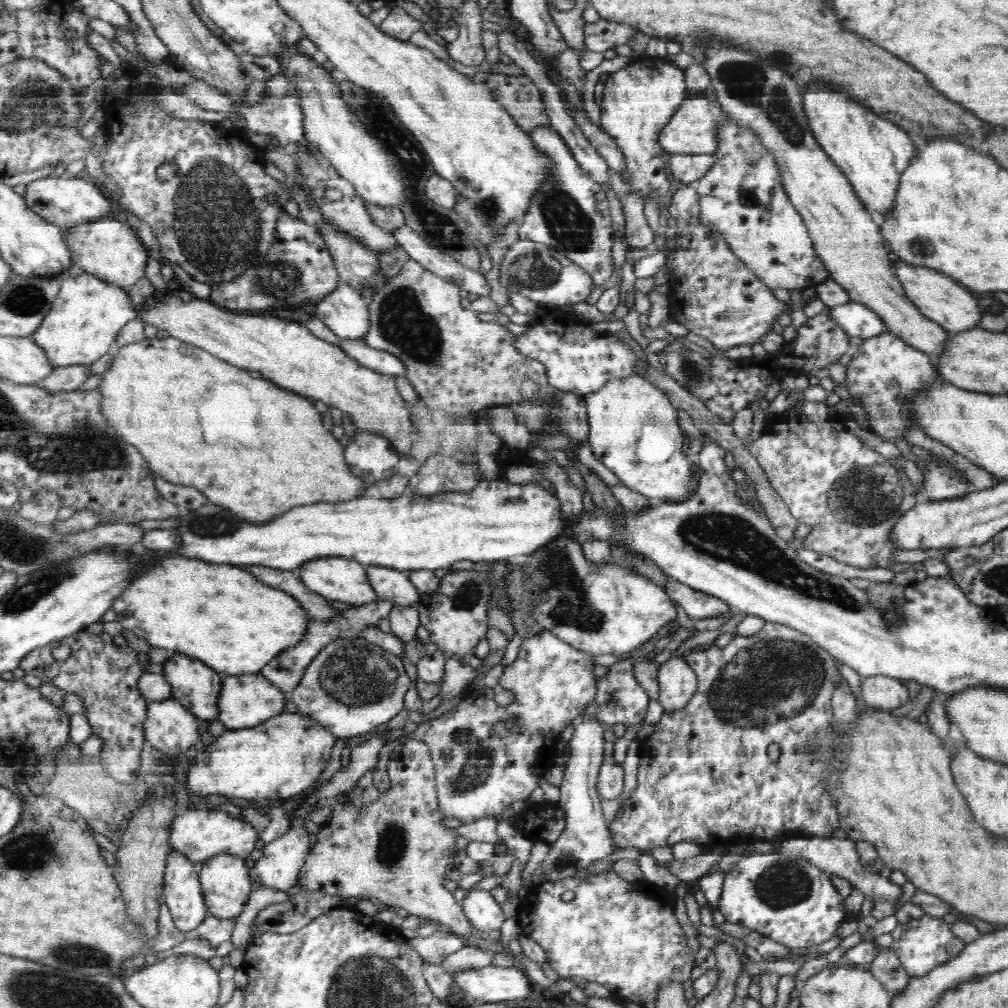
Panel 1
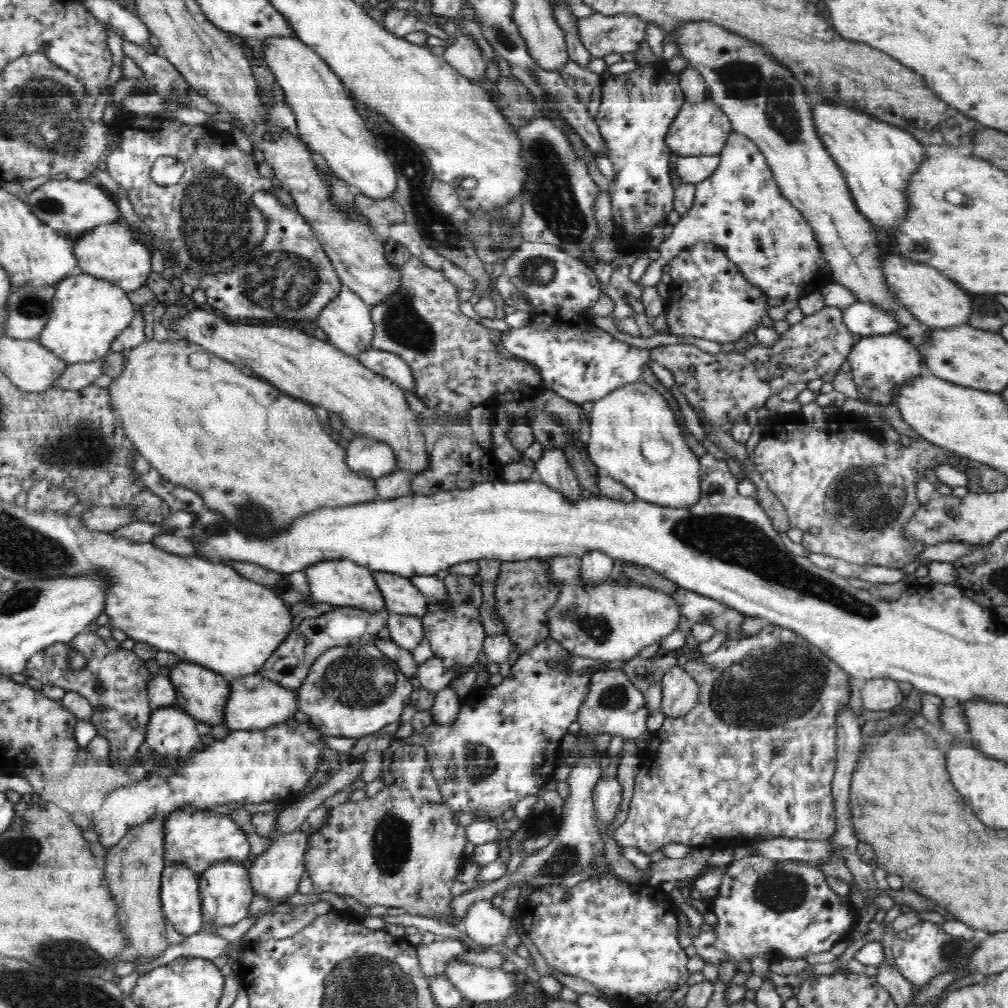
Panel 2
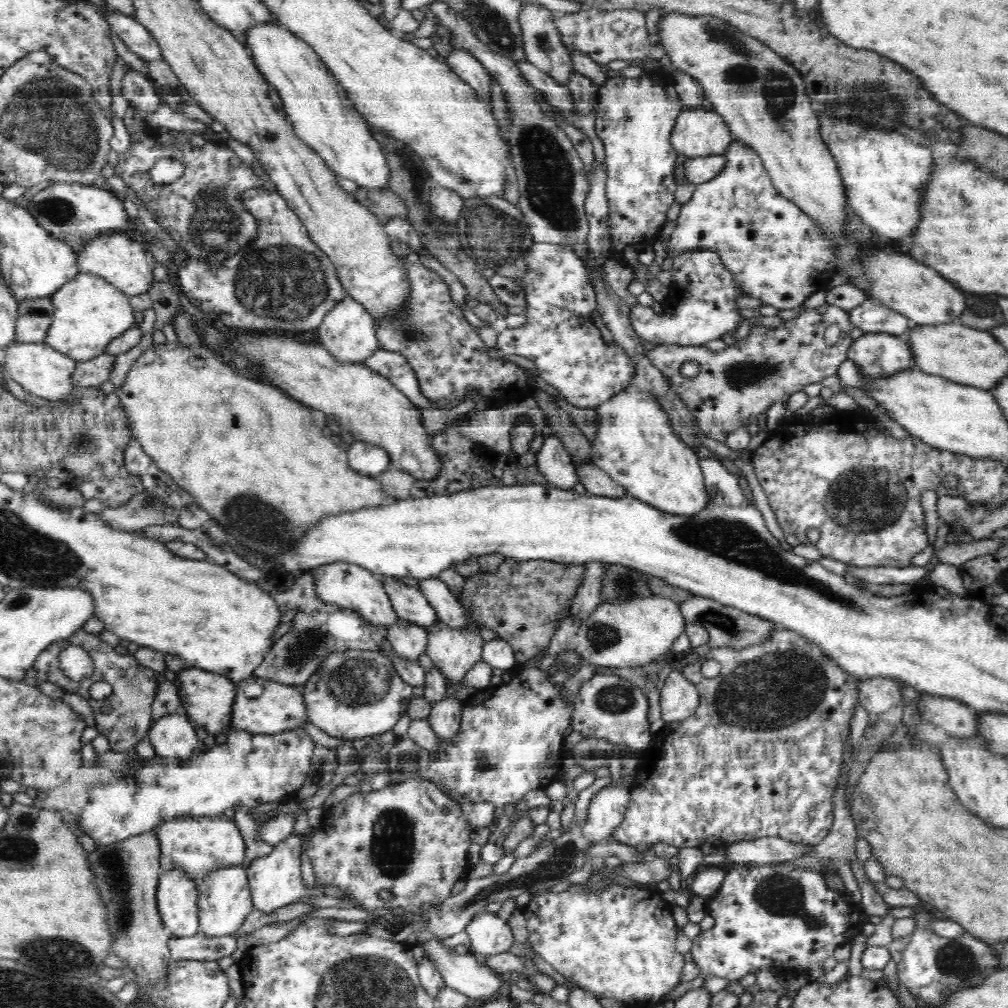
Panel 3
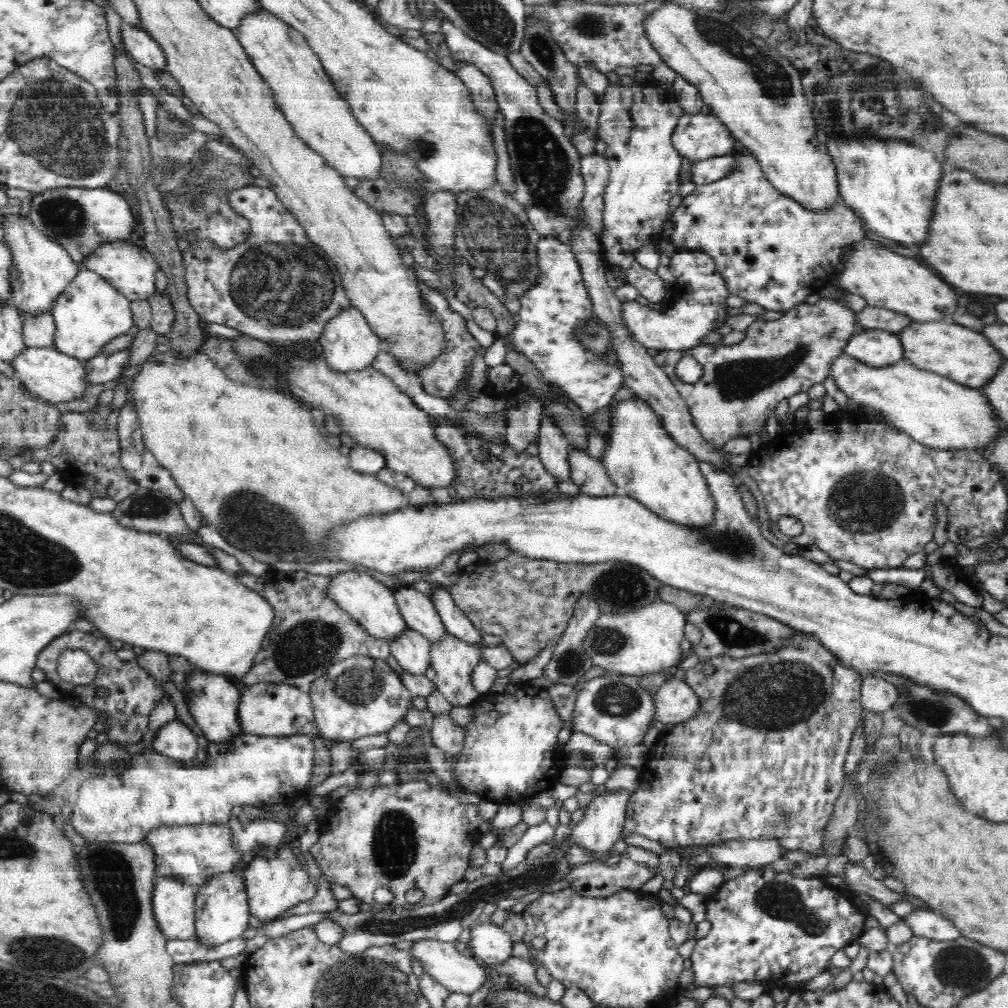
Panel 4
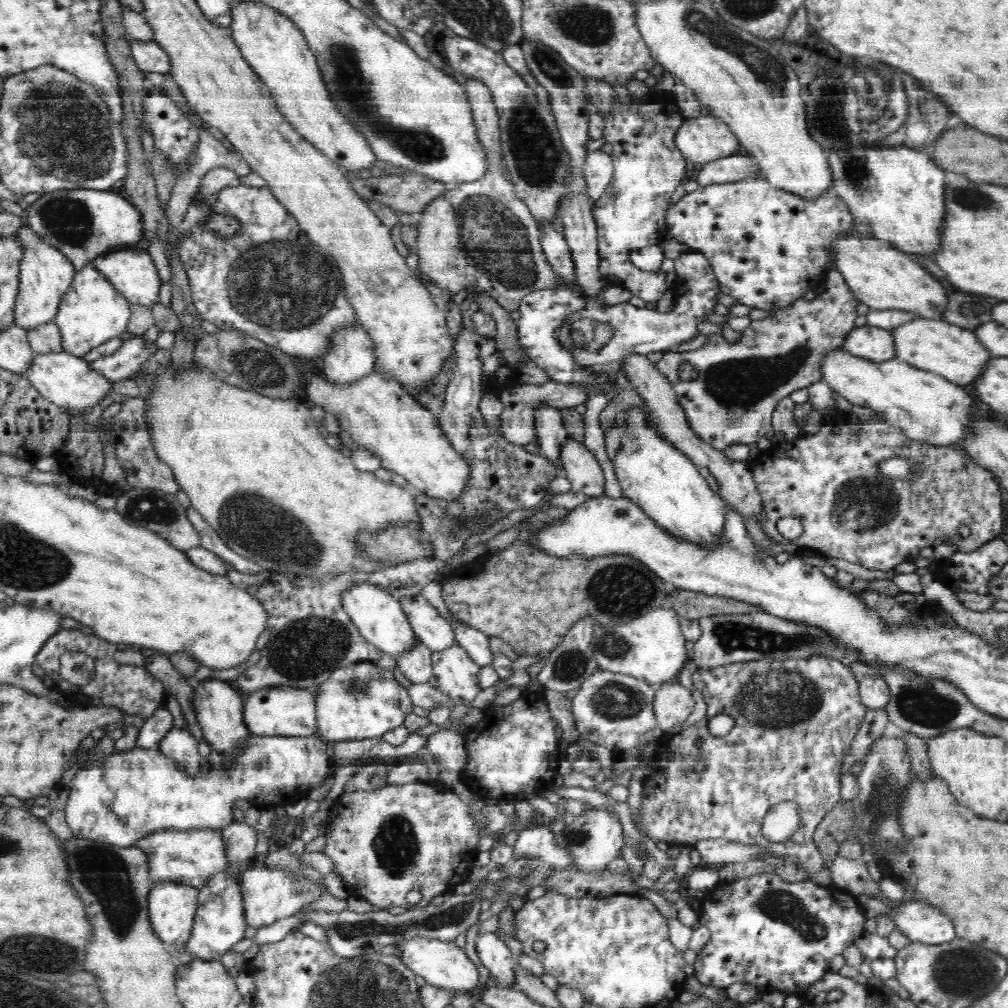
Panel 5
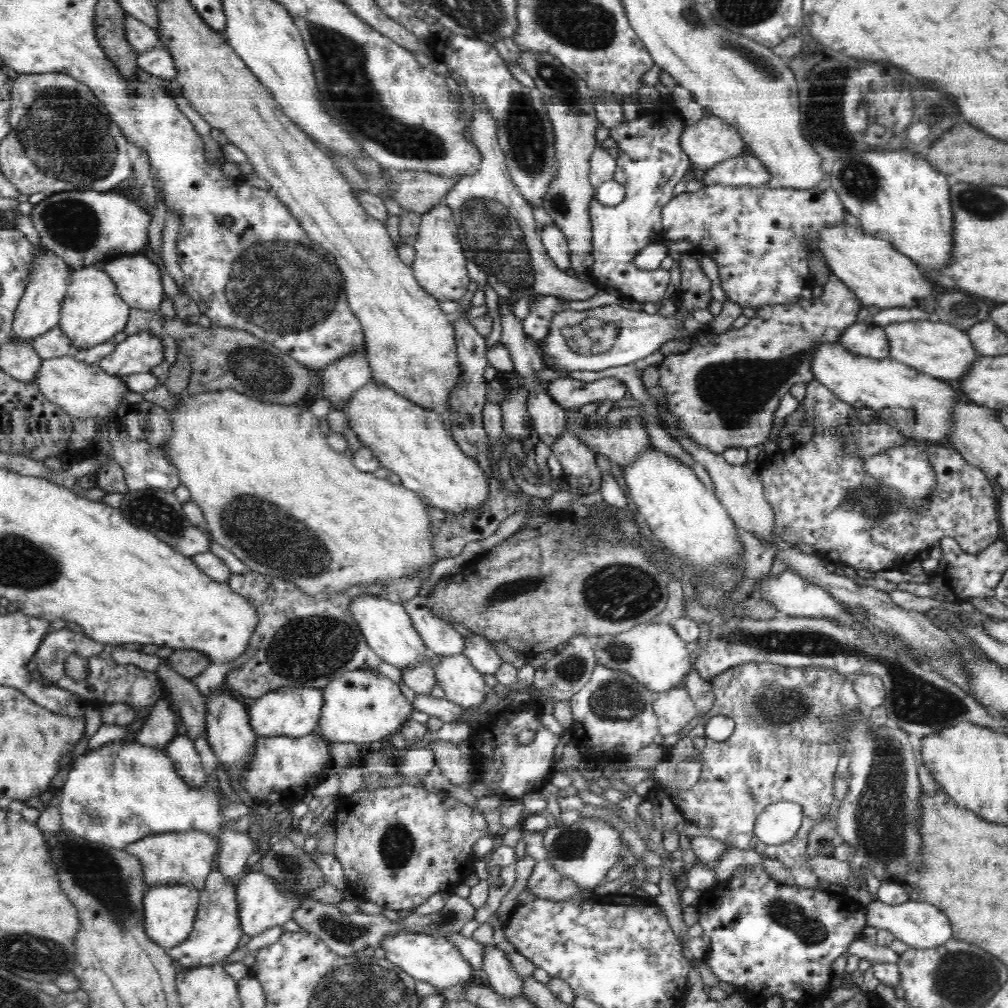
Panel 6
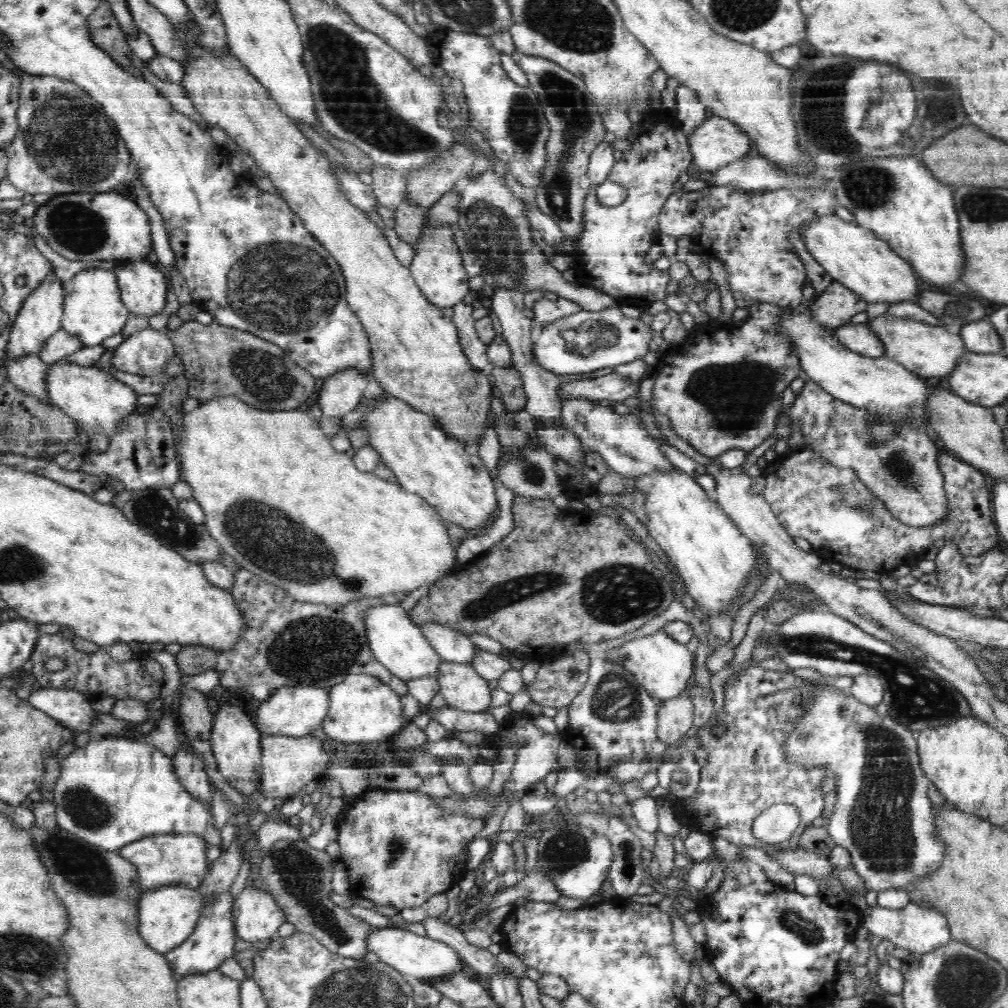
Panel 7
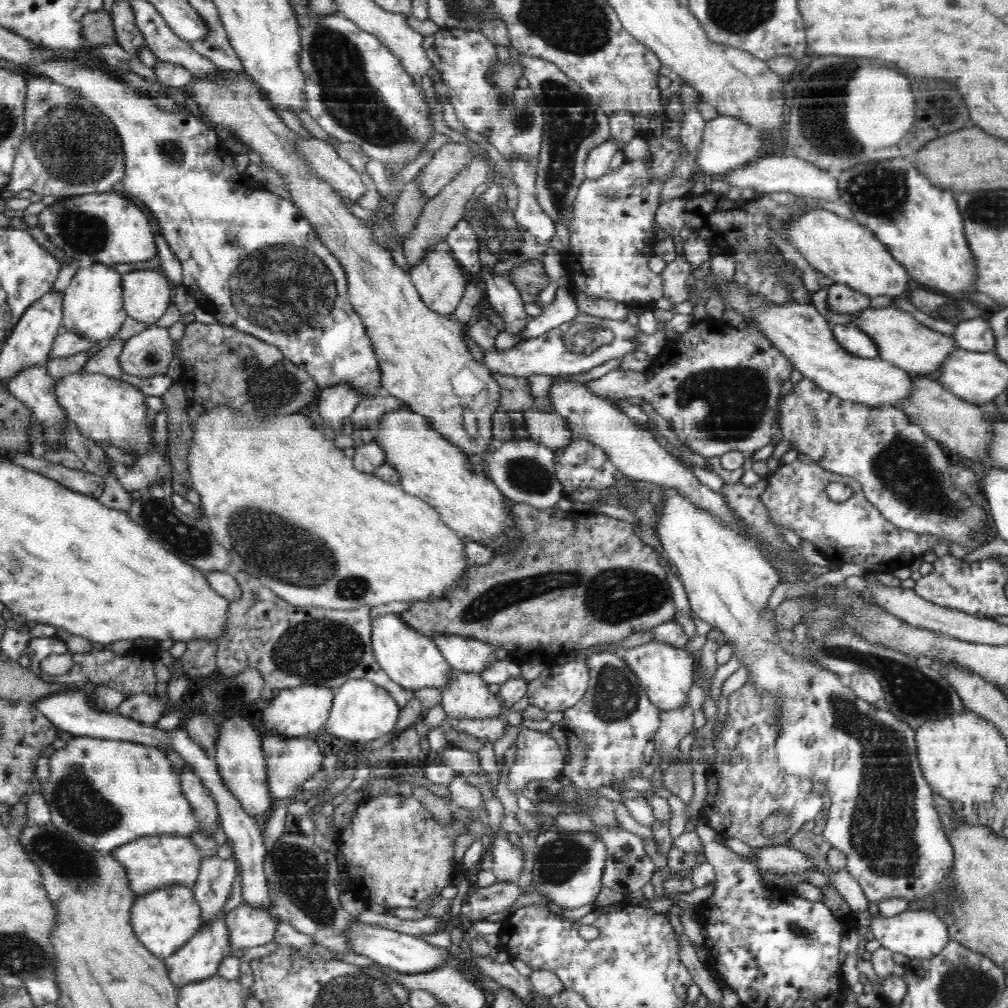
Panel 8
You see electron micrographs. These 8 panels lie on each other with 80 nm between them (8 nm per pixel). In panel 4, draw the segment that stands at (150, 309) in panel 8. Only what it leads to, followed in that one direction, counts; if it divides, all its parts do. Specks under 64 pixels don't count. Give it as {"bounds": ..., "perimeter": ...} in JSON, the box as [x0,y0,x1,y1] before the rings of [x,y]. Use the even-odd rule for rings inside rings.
{"bounds":[81,240,159,302],"perimeter":[[[114,240],[108,244],[100,244],[81,261],[88,270],[104,277],[116,290],[120,291],[130,302],[134,300],[149,300],[150,296],[156,292],[154,276],[159,269],[154,256],[143,247],[130,242],[129,240]]]}

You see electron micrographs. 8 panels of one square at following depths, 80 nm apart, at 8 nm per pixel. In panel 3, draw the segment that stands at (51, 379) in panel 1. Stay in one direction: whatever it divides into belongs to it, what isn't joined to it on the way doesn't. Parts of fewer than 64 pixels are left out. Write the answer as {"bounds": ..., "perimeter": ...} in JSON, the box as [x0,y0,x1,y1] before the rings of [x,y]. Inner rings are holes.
{"bounds":[69,353,116,388],"perimeter":[[[104,353],[95,359],[78,362],[69,376],[74,388],[98,387],[110,380],[116,355]]]}

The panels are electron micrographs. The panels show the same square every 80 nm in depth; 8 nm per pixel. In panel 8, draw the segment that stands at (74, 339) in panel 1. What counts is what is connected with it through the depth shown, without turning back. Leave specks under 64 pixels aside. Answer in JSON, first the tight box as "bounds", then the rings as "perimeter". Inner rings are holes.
{"bounds":[62,263,127,343],"perimeter":[[[102,263],[80,266],[64,291],[62,328],[100,343],[114,338],[127,317],[123,307],[121,275]]]}

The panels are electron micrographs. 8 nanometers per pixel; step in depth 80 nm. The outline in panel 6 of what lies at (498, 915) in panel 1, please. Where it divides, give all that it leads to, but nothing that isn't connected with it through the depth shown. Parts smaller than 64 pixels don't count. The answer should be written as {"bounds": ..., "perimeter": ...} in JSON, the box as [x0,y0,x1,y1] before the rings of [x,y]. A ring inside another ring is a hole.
{"bounds":[484,943,523,996],"perimeter":[[[495,943],[484,945],[484,972],[488,975],[489,986],[500,996],[523,996],[522,978],[515,971],[512,963],[507,959],[506,953],[499,949]]]}

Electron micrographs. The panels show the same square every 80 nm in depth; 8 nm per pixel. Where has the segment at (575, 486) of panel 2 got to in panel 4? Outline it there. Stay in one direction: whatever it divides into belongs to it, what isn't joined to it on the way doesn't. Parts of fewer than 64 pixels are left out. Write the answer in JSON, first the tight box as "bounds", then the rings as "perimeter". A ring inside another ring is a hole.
{"bounds":[537,413,571,482],"perimeter":[[[548,413],[541,414],[537,436],[538,457],[544,468],[554,476],[556,482],[571,480],[571,465],[568,462],[570,443],[558,425],[554,425],[554,419]]]}

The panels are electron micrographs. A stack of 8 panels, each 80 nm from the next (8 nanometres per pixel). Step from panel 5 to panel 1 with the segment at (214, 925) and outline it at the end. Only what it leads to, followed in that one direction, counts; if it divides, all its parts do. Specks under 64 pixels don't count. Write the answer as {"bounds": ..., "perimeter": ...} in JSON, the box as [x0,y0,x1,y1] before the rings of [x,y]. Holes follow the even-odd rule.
{"bounds":[199,852,252,919],"perimeter":[[[228,852],[214,853],[202,864],[199,869],[199,881],[203,889],[204,900],[207,905],[207,914],[222,919],[236,919],[248,902],[252,890],[251,870],[246,866],[245,859],[232,856]]]}

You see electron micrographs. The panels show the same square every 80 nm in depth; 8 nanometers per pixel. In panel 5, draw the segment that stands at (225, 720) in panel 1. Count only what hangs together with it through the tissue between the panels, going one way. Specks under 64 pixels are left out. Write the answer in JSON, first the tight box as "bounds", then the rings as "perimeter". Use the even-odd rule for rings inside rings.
{"bounds":[242,687,317,736],"perimeter":[[[291,687],[258,689],[242,708],[244,724],[256,736],[312,736],[317,732],[316,692]]]}

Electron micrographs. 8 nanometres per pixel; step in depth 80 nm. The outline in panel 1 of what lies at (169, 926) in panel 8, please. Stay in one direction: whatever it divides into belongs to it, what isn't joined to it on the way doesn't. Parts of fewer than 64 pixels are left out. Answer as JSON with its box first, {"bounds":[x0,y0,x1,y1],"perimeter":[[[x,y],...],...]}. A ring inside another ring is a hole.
{"bounds":[163,849,208,932],"perimeter":[[[172,849],[167,856],[163,902],[181,932],[194,930],[208,915],[198,869],[178,849]]]}

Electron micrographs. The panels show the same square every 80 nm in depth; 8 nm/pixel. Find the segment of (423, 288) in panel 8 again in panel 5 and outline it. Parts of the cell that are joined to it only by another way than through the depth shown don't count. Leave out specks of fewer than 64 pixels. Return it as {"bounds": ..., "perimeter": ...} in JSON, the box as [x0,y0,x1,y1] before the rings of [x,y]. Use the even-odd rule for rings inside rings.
{"bounds":[413,197,468,296],"perimeter":[[[437,197],[422,213],[422,219],[417,226],[417,241],[413,250],[418,255],[419,278],[424,278],[432,284],[436,284],[440,290],[456,296],[468,287],[466,268],[468,261],[465,253],[458,244],[461,228],[457,220],[456,210],[450,201],[444,197]]]}

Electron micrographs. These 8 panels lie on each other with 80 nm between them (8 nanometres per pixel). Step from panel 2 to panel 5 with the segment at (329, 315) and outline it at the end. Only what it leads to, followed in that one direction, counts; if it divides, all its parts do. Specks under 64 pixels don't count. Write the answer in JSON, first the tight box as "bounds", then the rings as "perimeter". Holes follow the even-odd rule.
{"bounds":[323,317,375,383],"perimeter":[[[357,317],[354,326],[340,328],[338,332],[332,334],[332,340],[330,341],[329,348],[331,350],[323,358],[323,371],[328,379],[336,381],[336,383],[349,383],[372,372],[375,366],[374,347],[372,347],[372,341],[363,326],[357,322]]]}

